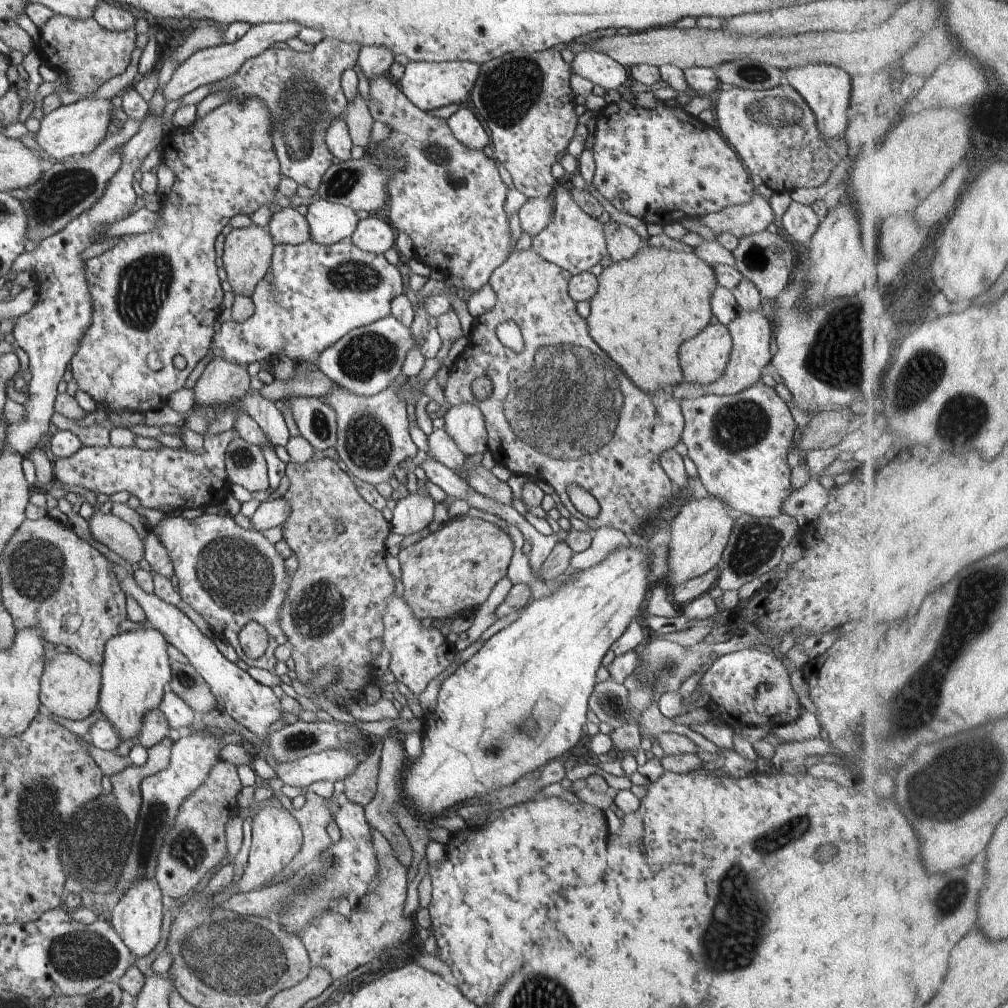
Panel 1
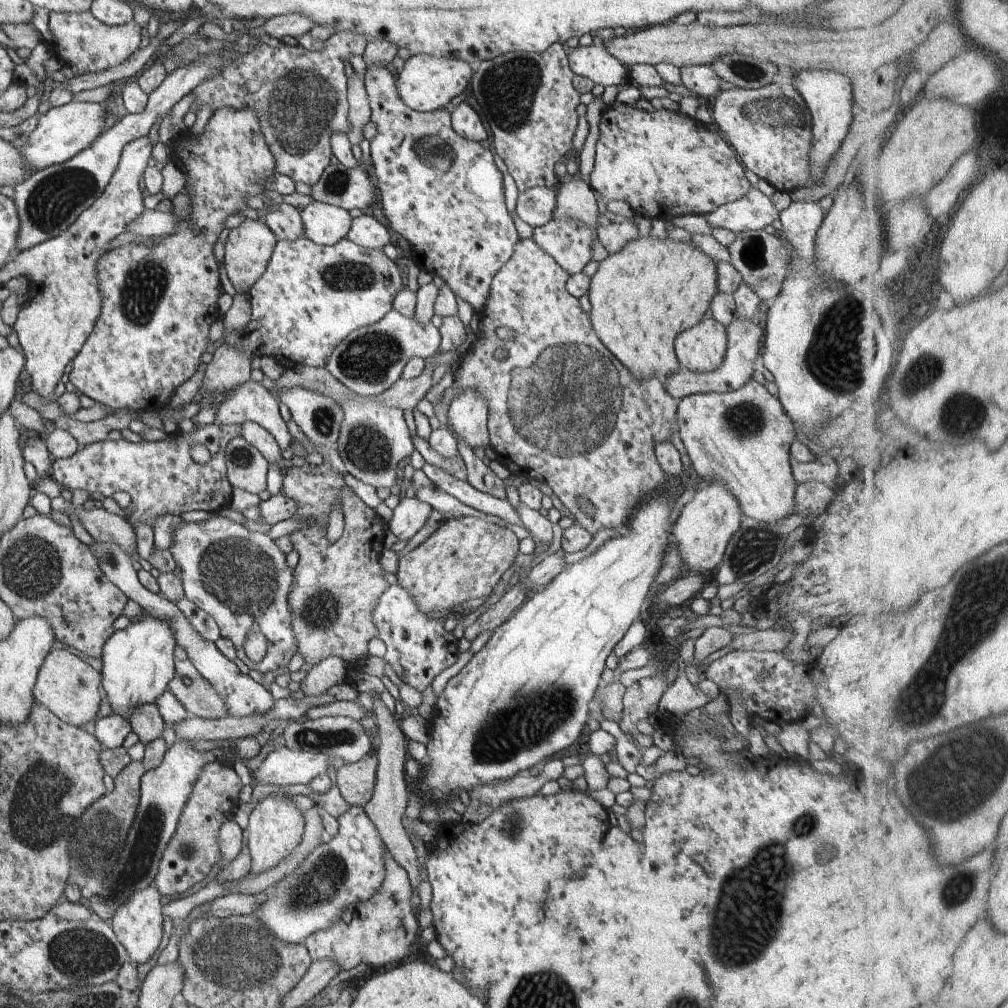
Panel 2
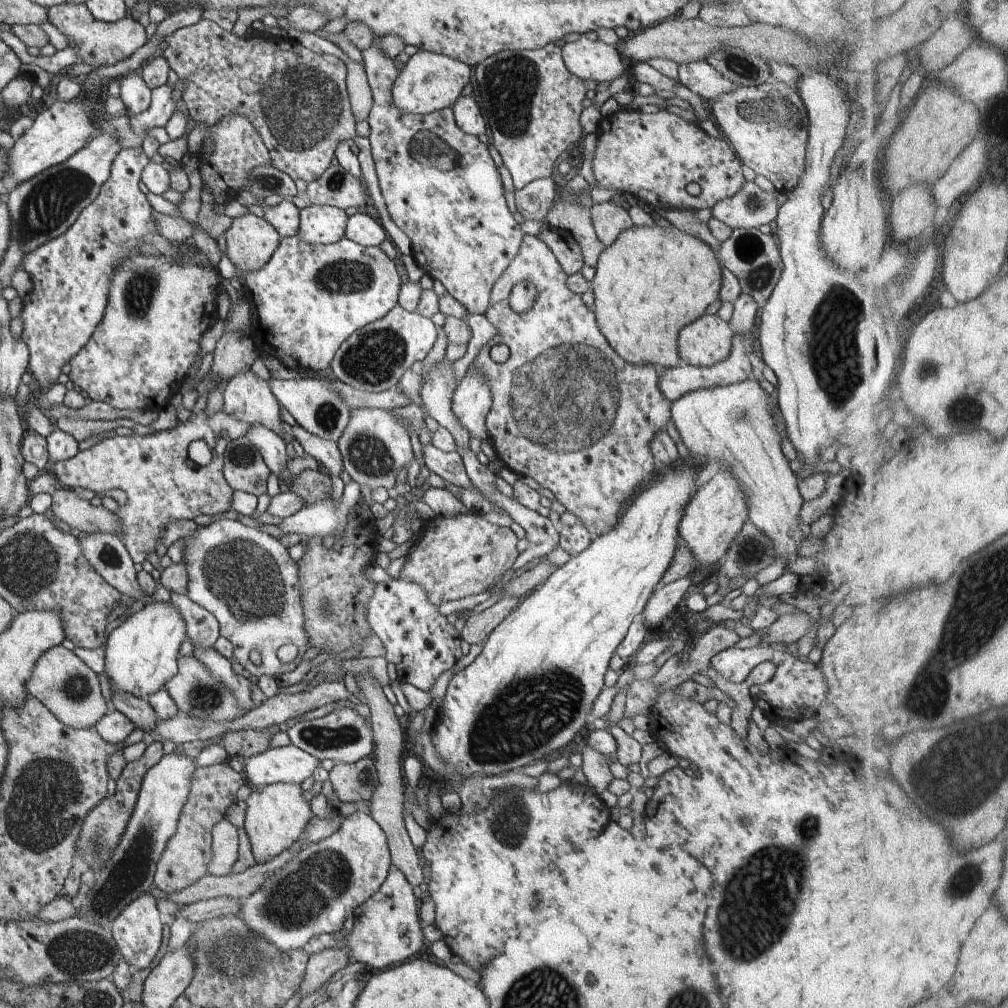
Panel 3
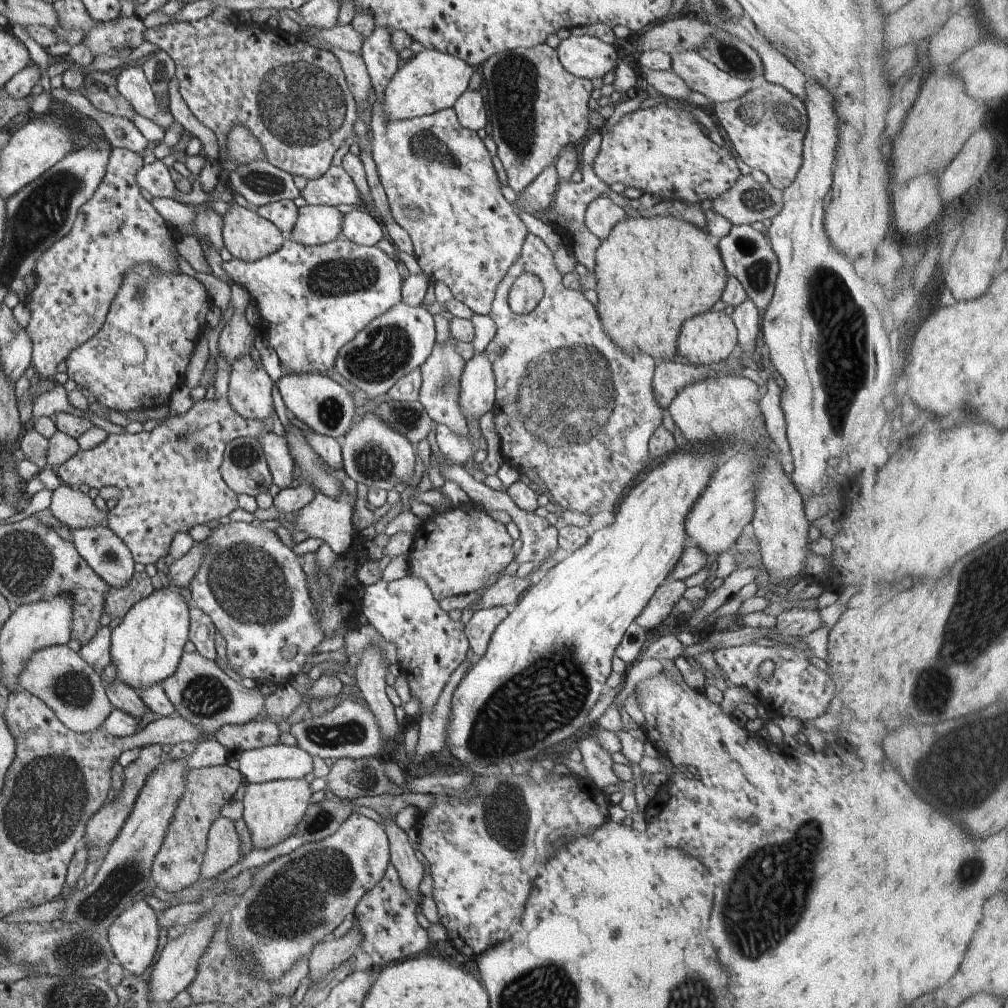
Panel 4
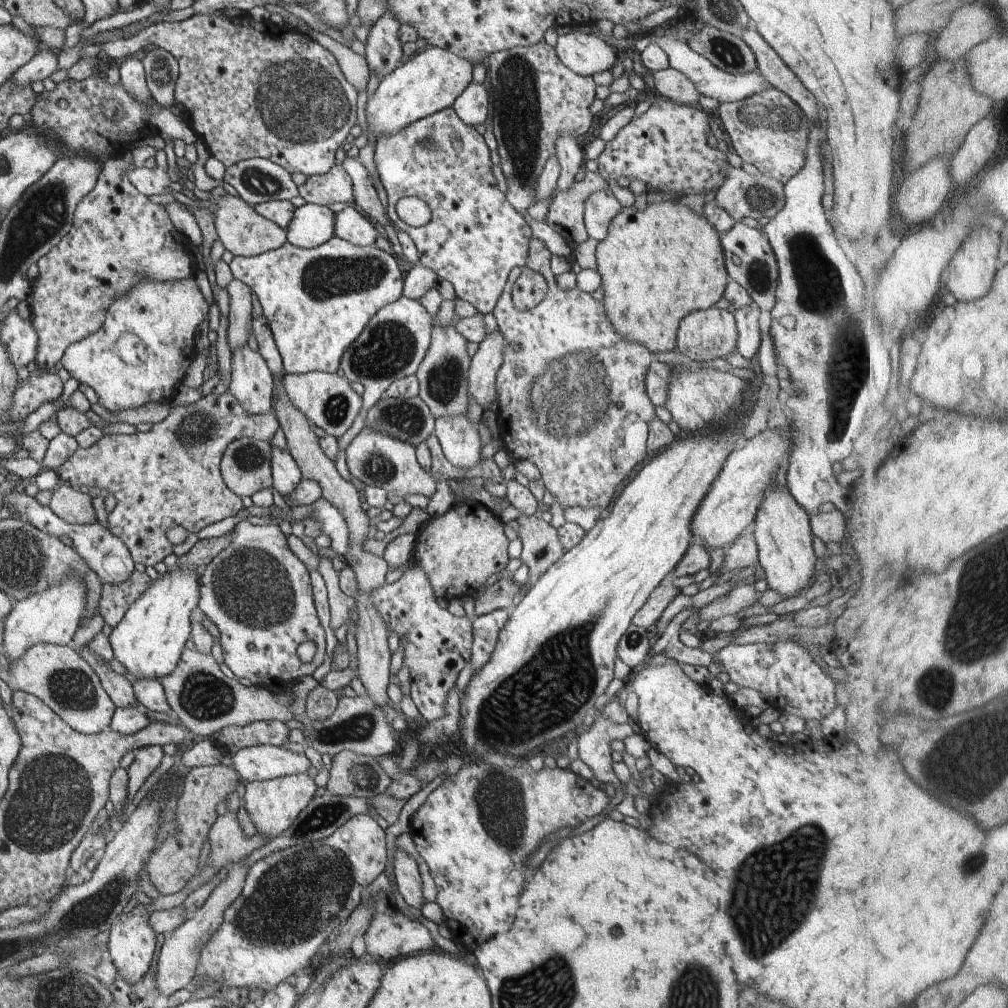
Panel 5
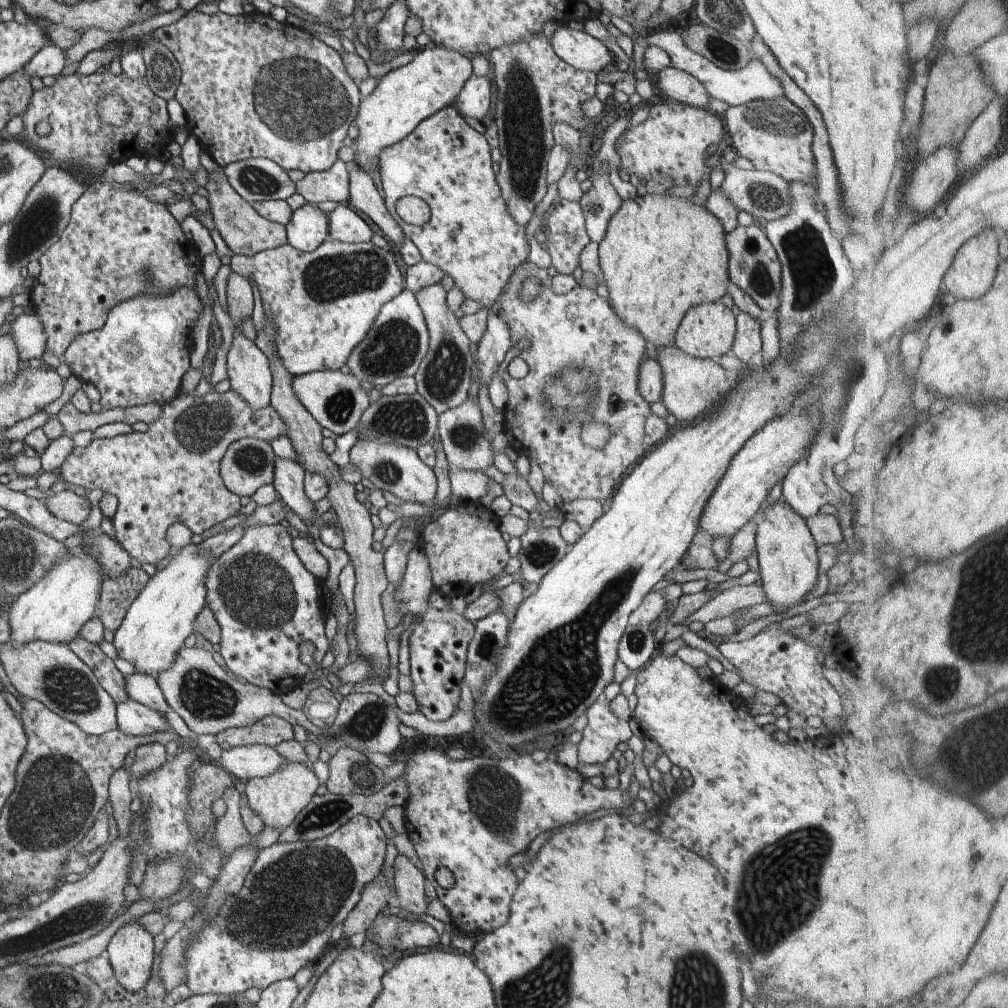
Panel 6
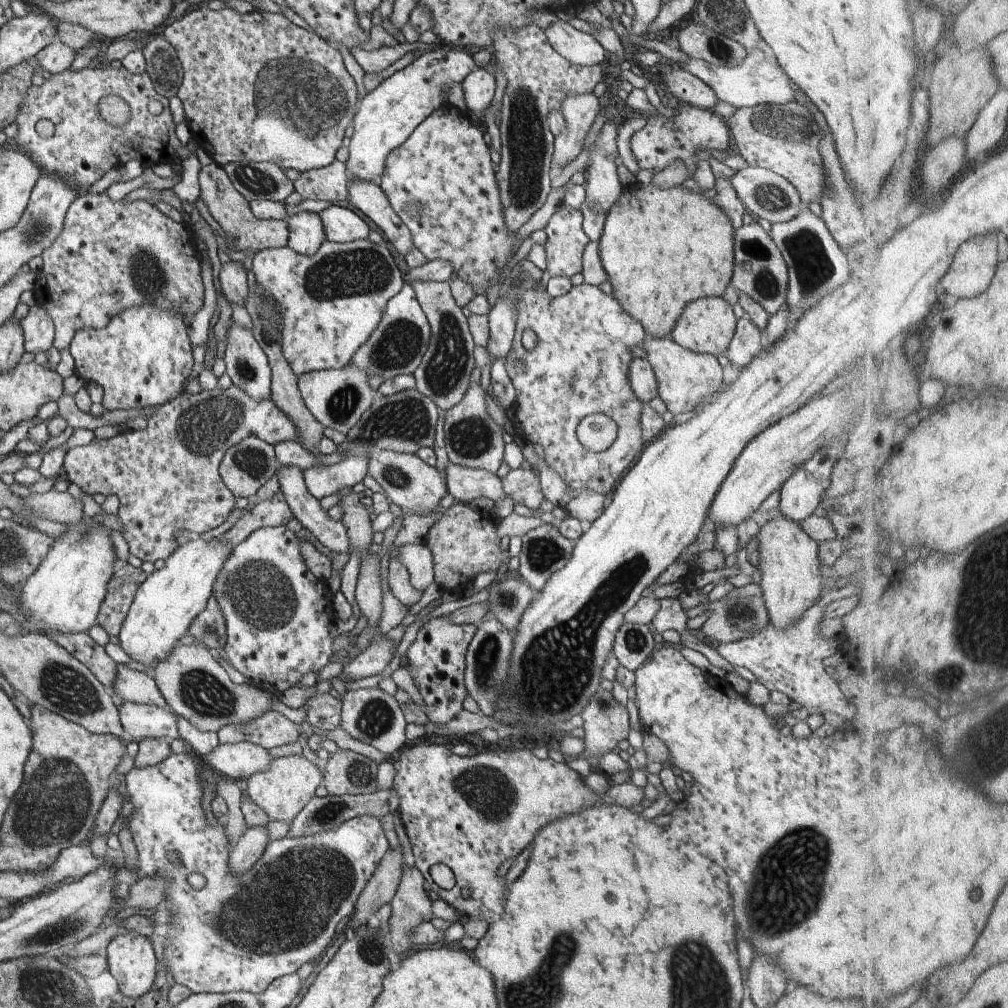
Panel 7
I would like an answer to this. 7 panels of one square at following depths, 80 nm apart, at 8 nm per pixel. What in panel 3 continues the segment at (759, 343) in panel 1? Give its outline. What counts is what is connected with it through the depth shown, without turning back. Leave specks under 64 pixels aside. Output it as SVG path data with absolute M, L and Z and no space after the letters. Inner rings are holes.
M734 333L732 338L732 350L728 354L727 358L710 367L696 367L690 364L684 364L684 366L670 366L664 368L663 373L658 377L658 390L662 392L662 396L672 403L674 400L678 400L680 396L684 396L686 392L690 390L699 390L700 388L710 388L710 386L730 386L730 384L738 384L749 379L750 374L753 372L753 368L750 364L750 354L753 353L753 346L748 344L746 336L742 334Z

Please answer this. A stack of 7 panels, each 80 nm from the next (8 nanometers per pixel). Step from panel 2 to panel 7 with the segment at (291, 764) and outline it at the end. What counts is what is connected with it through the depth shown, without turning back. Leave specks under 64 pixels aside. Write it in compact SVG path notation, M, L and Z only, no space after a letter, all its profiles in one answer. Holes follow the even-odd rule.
M254 743L218 744L208 755L199 758L205 766L231 780L265 773L273 761L270 752Z

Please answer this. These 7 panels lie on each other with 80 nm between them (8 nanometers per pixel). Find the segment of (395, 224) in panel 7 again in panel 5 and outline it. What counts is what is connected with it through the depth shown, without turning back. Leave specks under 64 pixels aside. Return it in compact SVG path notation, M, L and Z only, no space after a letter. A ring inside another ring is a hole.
M344 157L344 170L350 176L353 185L354 207L362 210L366 216L376 220L383 228L390 222L388 214L378 197L373 180L368 176L366 168L358 158Z

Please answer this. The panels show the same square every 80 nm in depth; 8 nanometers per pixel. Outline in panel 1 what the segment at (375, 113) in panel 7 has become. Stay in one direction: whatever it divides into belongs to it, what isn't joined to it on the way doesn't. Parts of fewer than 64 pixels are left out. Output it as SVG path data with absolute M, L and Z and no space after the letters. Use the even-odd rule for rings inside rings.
M410 61L406 65L403 77L399 80L403 94L418 109L432 111L450 104L466 102L470 90L480 74L480 65L470 61Z

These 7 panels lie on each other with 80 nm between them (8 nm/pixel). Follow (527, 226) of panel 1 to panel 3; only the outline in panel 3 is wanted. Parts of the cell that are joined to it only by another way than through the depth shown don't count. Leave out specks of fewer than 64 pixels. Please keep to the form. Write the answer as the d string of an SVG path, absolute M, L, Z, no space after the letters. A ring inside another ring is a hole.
M540 178L522 189L515 190L515 207L519 219L544 222L548 212L557 200L558 193L554 180Z

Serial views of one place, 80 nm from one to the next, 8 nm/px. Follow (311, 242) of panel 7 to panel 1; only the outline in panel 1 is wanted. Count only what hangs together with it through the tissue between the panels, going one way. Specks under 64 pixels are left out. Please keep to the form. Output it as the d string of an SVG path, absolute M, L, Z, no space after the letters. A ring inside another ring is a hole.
M316 200L306 214L311 240L320 245L334 245L343 238L352 237L360 218L356 211L342 204Z

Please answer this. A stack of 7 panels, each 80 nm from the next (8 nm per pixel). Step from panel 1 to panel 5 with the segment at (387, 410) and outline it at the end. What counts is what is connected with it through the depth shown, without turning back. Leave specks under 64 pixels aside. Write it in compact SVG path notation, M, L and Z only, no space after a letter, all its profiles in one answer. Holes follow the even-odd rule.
M368 426L350 442L346 448L346 462L350 475L365 485L380 487L386 493L395 492L403 497L412 494L431 497L436 492L436 482L430 472L426 472L416 459L415 447L384 432L370 431Z

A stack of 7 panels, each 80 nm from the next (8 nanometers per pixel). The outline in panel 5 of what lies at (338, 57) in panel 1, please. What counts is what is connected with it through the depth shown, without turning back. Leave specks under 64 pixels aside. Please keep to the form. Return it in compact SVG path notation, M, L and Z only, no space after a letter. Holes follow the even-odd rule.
M195 14L188 20L182 20L182 22L155 23L133 37L113 39L112 41L100 43L102 51L106 52L108 57L113 60L124 60L124 58L132 56L135 51L151 48L152 46L162 48L176 58L179 65L179 76L175 86L175 100L184 106L183 110L190 128L197 134L199 139L204 141L211 156L222 162L225 168L229 168L239 161L261 157L282 166L290 175L294 174L294 172L301 172L308 177L327 174L332 166L335 166L335 160L338 160L338 154L357 120L358 90L346 80L334 54L330 50L326 50L322 44L318 44L310 36L303 34L298 29L290 28L287 24L277 26L269 19L261 22L255 21L248 14L241 14L234 18L226 17L224 14L221 16Z

